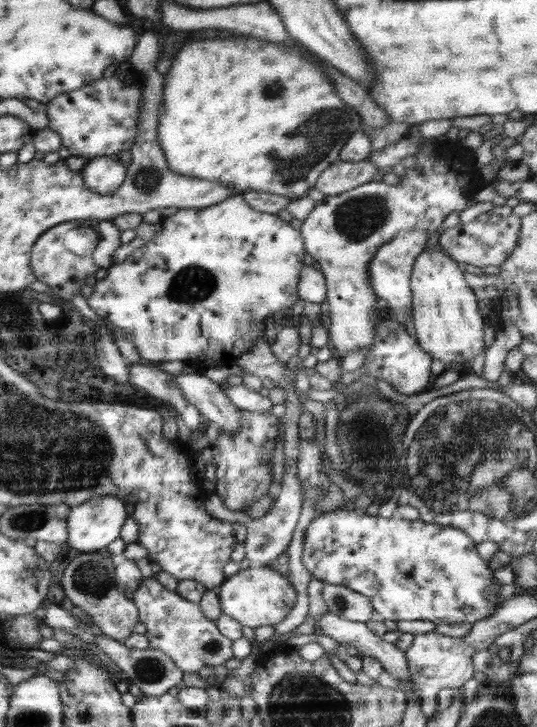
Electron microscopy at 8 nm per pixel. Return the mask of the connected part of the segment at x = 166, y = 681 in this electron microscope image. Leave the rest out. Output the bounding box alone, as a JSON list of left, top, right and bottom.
[95,635,184,700]

